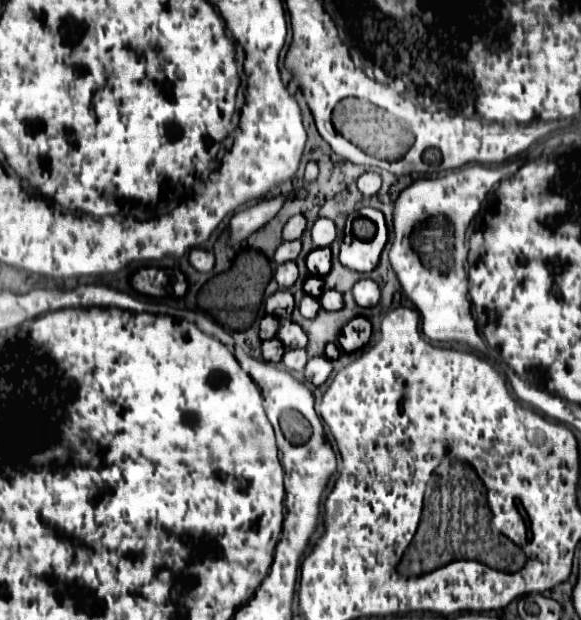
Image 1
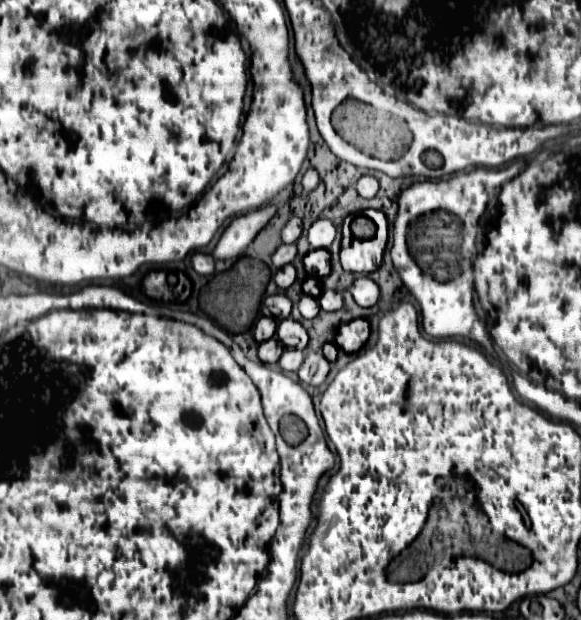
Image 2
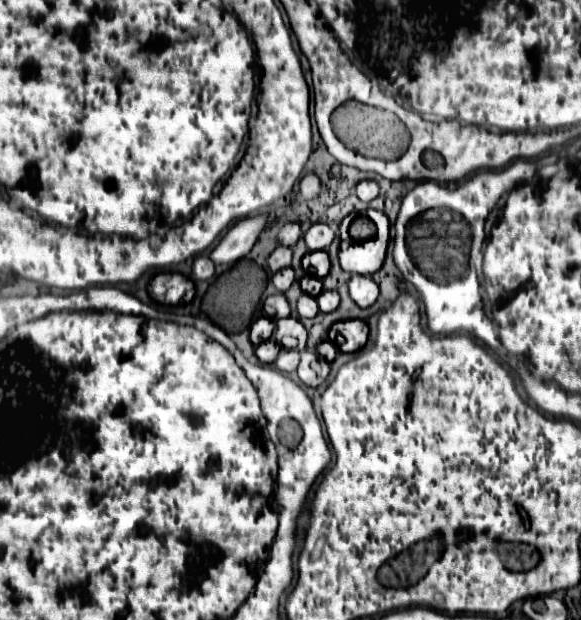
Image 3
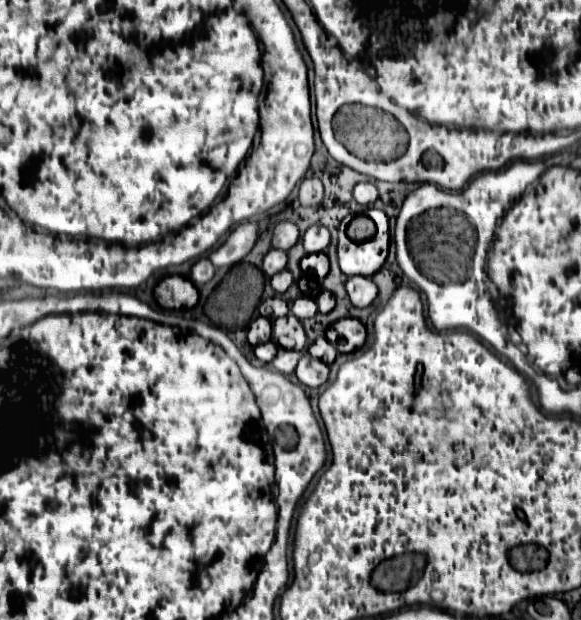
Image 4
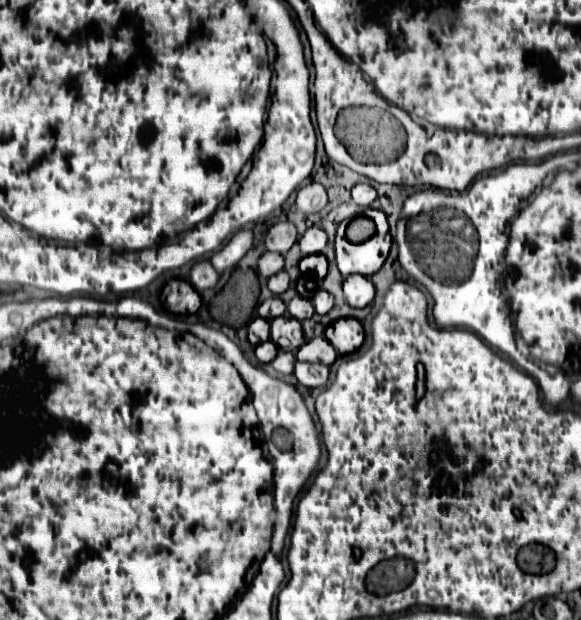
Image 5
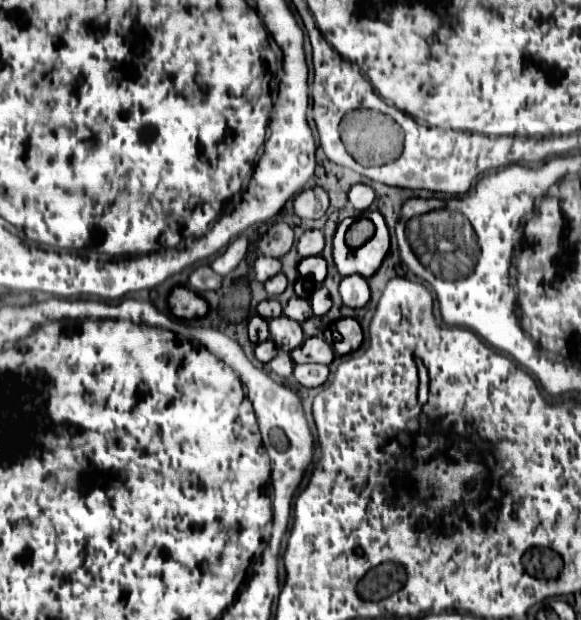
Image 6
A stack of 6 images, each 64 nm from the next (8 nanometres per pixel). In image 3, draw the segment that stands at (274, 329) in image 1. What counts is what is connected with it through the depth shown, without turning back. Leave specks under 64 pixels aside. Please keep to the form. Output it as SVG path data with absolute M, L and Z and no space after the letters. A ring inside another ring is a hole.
M262 316L262 318L258 318L252 324L252 328L250 328L250 340L252 340L254 346L258 346L258 344L270 340L272 338L272 332L274 332L274 320Z

